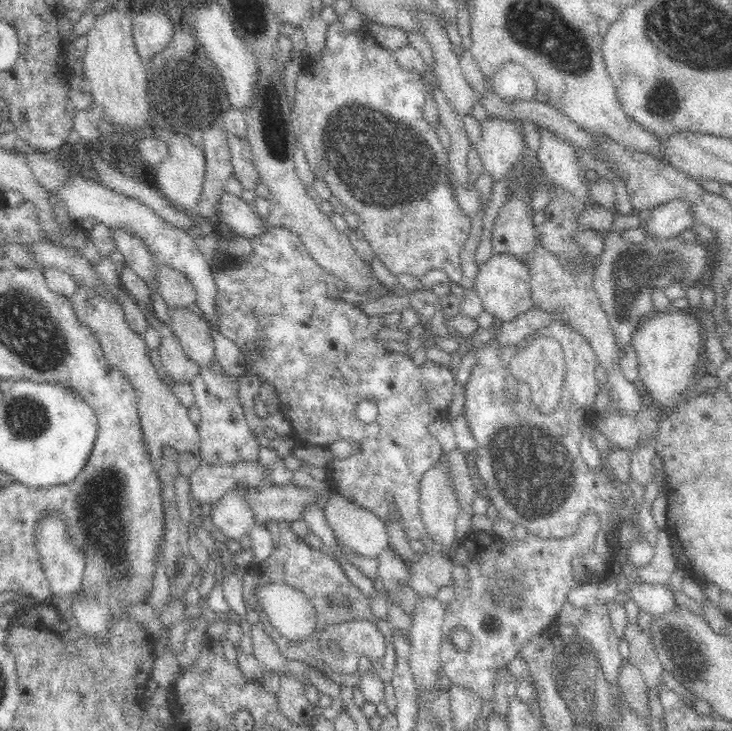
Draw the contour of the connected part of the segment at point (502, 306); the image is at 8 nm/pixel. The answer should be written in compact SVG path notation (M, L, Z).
M494 254L478 266L478 274L474 281L474 289L483 303L483 310L502 322L512 320L532 308L530 295L530 274L521 258L514 254Z

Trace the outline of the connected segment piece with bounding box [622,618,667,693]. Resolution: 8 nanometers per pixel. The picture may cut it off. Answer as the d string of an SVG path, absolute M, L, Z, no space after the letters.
M627 618L622 638L629 644L628 661L640 669L646 679L647 688L657 693L658 683L667 676L667 673L653 651L649 633L646 633L638 623Z

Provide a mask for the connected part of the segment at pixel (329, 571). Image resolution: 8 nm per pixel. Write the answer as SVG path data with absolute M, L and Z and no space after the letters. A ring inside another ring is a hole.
M269 520L264 524L270 533L273 544L270 556L259 564L258 585L261 588L268 584L284 584L301 590L314 603L318 611L316 628L324 630L328 625L344 624L350 620L367 620L376 623L376 626L386 638L392 638L395 628L388 618L379 619L372 613L368 597L364 592L346 575L344 569L336 559L327 551L319 550L308 545L302 537L296 535L292 529L292 523L288 521ZM324 598L331 598L333 606L328 607ZM346 602L353 604L353 609L346 609Z

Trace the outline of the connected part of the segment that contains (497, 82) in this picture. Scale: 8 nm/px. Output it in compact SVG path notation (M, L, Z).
M503 62L491 76L494 92L505 101L532 101L536 91L533 76L517 62Z

